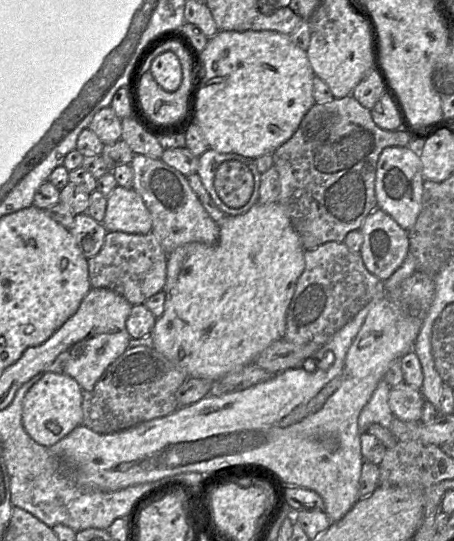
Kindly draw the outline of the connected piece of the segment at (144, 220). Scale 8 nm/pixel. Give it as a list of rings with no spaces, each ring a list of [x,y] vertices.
[[[117,185],[107,196],[102,224],[108,231],[130,234],[152,232],[152,218],[141,196],[133,189]]]

